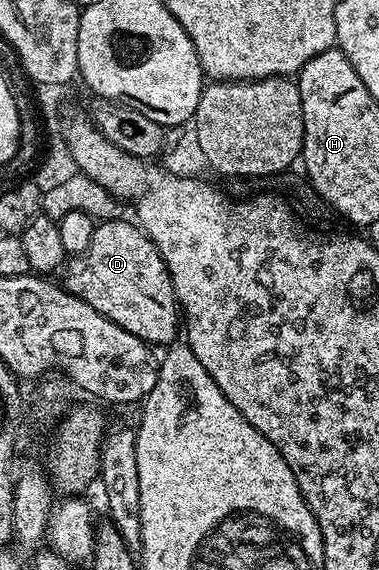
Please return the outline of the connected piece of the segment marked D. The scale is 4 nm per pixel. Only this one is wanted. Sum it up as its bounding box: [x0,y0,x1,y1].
[59,218,179,348]

